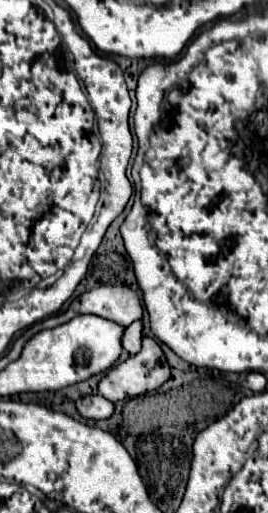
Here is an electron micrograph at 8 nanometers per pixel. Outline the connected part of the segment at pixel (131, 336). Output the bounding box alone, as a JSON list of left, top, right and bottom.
[121,321,141,355]

